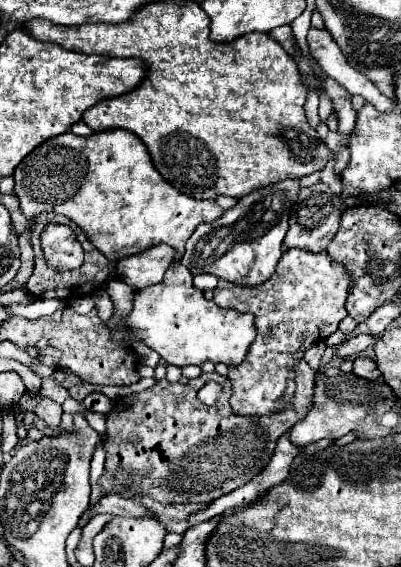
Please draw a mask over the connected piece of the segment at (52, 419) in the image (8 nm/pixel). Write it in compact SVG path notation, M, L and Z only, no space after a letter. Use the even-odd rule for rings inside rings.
M37 394L37 398L39 398L39 406L37 406L35 414L37 414L41 420L45 420L51 430L55 430L53 436L69 436L71 432L59 430L59 426L61 426L61 414L63 414L63 412L61 412L61 406L55 404L53 400L41 396L41 394Z

